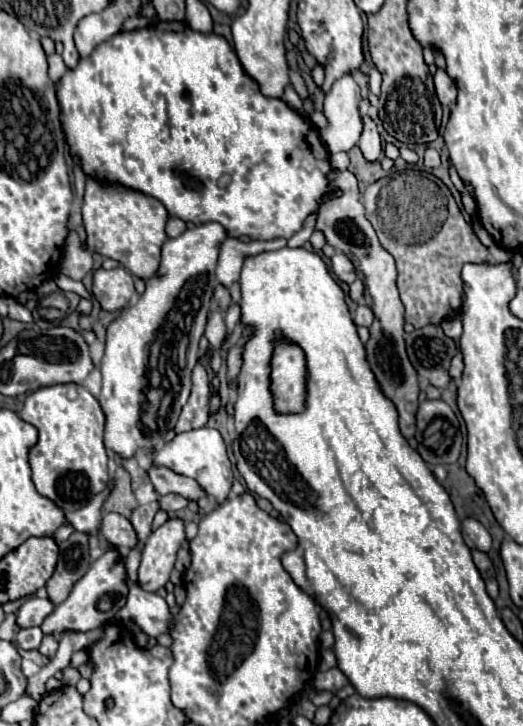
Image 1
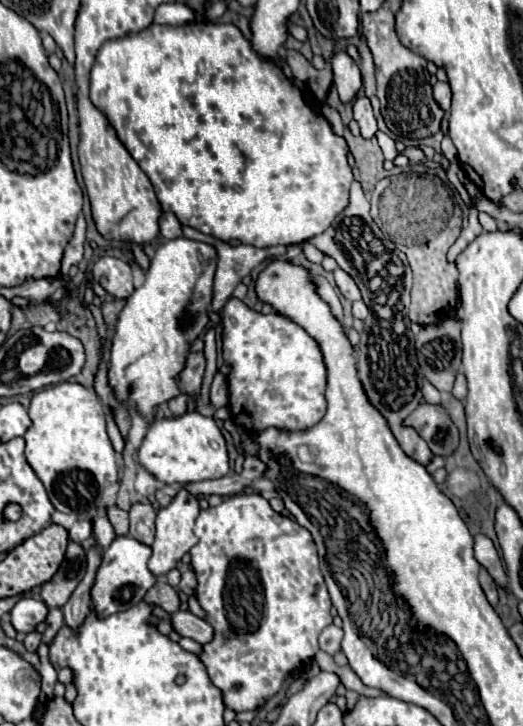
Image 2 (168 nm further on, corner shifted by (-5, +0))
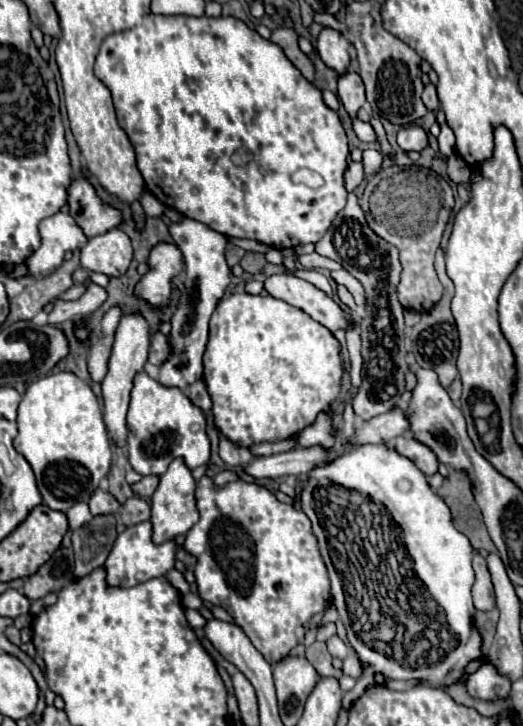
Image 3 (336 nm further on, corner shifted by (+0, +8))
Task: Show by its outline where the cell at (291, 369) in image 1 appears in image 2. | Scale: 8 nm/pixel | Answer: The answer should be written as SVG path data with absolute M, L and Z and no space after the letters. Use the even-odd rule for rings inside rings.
M231 298L223 308L223 360L229 366L229 414L247 432L265 428L307 430L315 426L327 408L327 368L323 352L299 324L281 316L261 314Z

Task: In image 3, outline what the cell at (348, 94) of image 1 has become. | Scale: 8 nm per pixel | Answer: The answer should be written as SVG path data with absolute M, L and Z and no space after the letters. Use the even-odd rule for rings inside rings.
M324 28L318 36L318 54L320 54L322 62L328 68L336 70L338 74L344 74L350 66L348 48L350 48L348 38L332 28Z

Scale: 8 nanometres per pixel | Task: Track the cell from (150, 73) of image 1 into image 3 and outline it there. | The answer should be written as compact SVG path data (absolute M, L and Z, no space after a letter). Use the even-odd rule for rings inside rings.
M148 14L140 26L110 34L98 52L94 74L104 86L112 92L112 102L116 108L118 124L128 134L134 150L138 170L144 176L146 188L168 208L178 210L182 216L198 220L212 230L230 236L230 238L252 238L264 242L272 248L294 248L294 244L308 244L318 242L328 226L332 224L334 216L346 206L346 188L344 188L344 170L348 164L348 140L346 132L338 120L338 114L330 110L320 90L316 90L302 74L292 66L280 46L274 42L264 40L256 30L250 30L242 20L232 16L218 16L218 18L190 18L190 16L158 16ZM300 168L308 168L318 172L324 178L320 188L308 188L304 184L294 184L292 174Z

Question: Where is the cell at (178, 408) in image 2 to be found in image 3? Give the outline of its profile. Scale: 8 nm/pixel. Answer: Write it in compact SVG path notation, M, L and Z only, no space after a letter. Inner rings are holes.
M182 218L180 224L170 224L170 236L174 238L184 256L184 290L180 292L180 302L172 316L172 354L160 366L160 382L164 386L178 386L180 390L184 390L196 380L202 380L204 352L208 342L208 322L218 300L224 296L226 286L230 284L230 268L224 258L226 236L218 234L216 230L210 230L206 224Z

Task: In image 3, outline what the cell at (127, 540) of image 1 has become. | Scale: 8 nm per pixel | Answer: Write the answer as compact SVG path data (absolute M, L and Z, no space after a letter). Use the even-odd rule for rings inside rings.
M96 490L94 494L92 494L92 498L90 498L90 512L94 514L94 516L102 516L102 514L116 514L118 512L118 508L120 508L120 504L118 504L118 500L112 496L112 494L108 494L108 492L102 492L102 490Z

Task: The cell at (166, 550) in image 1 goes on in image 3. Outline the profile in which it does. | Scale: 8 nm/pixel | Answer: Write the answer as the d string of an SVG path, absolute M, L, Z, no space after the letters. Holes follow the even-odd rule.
M176 458L168 466L168 470L160 476L160 484L152 496L152 542L154 544L176 540L180 534L186 534L198 522L194 490L196 490L196 482L190 470L182 462L182 458Z

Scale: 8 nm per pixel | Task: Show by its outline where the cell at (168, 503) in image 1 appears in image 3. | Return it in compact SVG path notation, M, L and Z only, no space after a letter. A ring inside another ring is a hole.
M144 476L138 484L132 486L132 490L138 494L138 496L144 496L144 498L150 498L154 494L154 490L158 488L158 482L160 478L158 476Z

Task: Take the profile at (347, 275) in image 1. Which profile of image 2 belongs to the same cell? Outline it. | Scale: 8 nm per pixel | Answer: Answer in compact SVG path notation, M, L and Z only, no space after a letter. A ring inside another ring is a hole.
M337 268L333 274L335 274L335 282L337 282L341 294L343 294L347 300L351 300L351 302L353 302L353 300L361 300L361 292L359 292L357 284L353 282L353 278L351 278L347 272L343 272L343 270Z

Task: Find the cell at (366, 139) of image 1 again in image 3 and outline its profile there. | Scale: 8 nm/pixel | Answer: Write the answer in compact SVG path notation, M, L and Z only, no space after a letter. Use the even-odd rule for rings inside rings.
M346 72L338 78L338 98L344 104L350 118L356 118L360 106L366 102L364 84L356 72Z

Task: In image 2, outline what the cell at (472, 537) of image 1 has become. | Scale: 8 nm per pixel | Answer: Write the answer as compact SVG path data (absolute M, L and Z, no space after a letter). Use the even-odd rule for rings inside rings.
M483 534L475 536L475 558L489 572L489 576L495 580L495 584L499 588L507 588L507 574L503 570L503 562L501 562L493 542Z

